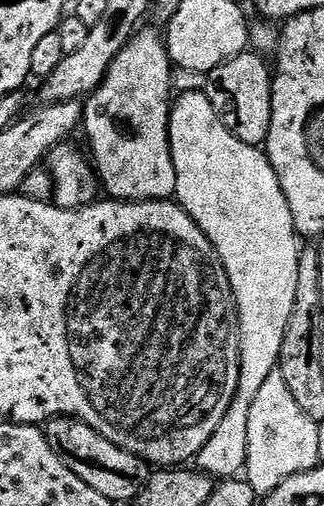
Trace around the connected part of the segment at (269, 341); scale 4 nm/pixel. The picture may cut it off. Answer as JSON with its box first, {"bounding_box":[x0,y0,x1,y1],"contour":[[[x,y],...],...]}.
{"bounding_box":[171,91,301,481],"contour":[[[206,91],[182,93],[172,103],[171,125],[171,157],[177,174],[177,186],[174,199],[201,226],[209,242],[217,250],[225,270],[229,274],[229,282],[233,286],[233,294],[237,298],[239,325],[241,326],[241,374],[239,375],[239,392],[235,401],[225,414],[221,426],[211,435],[197,457],[197,468],[207,473],[216,481],[227,481],[238,477],[247,466],[247,447],[249,446],[249,410],[253,406],[253,398],[261,391],[261,386],[279,367],[281,342],[285,342],[285,330],[289,326],[289,318],[293,314],[293,306],[297,298],[297,270],[301,237],[295,231],[293,214],[289,210],[289,202],[285,202],[285,194],[281,190],[281,182],[267,160],[267,153],[262,147],[241,142],[227,129],[225,122],[213,110]]]}

